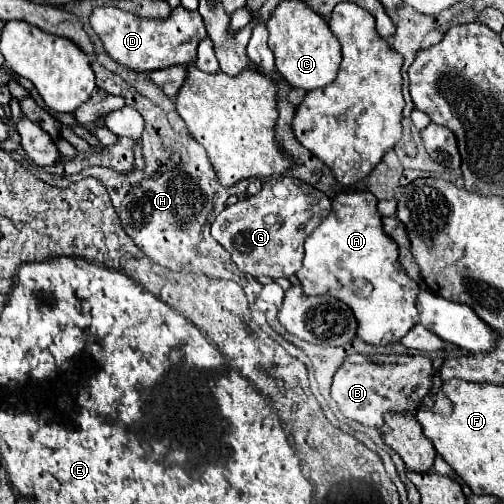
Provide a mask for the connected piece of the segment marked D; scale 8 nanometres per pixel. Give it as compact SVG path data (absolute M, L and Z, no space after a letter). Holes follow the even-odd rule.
M107 6L91 12L91 28L101 38L105 50L119 64L129 66L135 72L151 72L169 68L175 64L195 64L197 44L207 38L205 24L199 12L189 12L183 6L175 8L167 20L145 20L125 10ZM157 28L157 32L153 32Z

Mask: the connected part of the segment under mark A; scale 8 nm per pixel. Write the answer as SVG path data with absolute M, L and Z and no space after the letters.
M343 190L333 198L331 214L321 222L321 226L305 240L303 266L297 272L303 292L309 296L331 294L343 300L357 318L357 336L369 344L387 346L399 342L419 320L417 320L417 292L419 284L405 276L405 268L399 264L397 242L385 236L381 228L381 214L377 210L377 198L367 190Z

